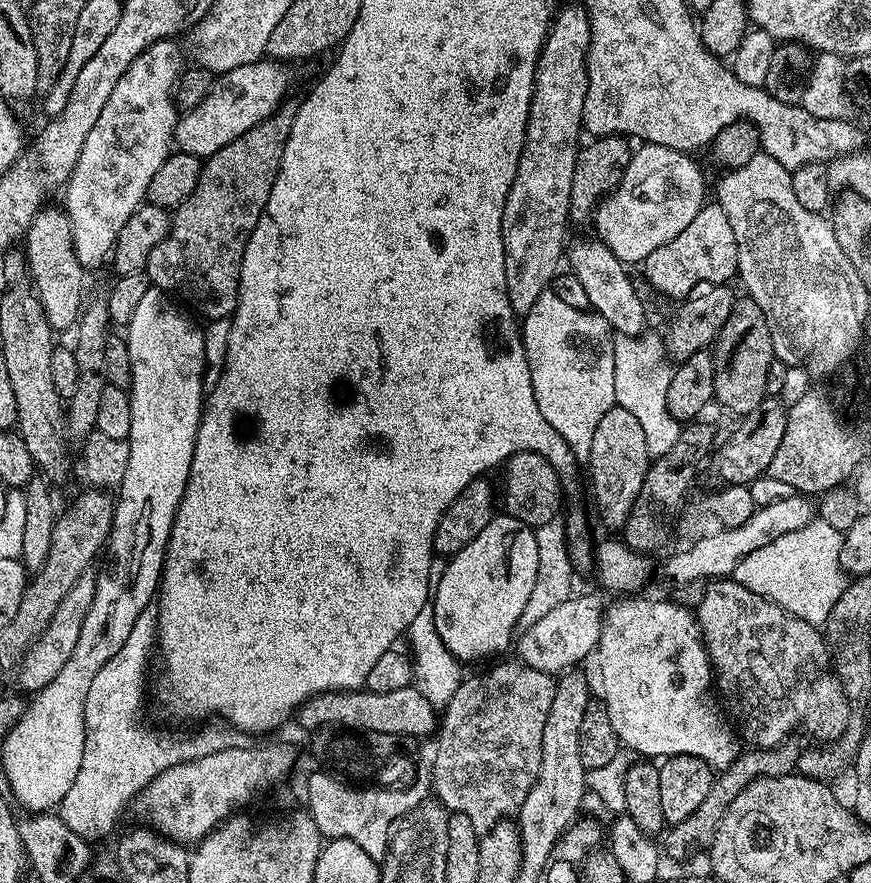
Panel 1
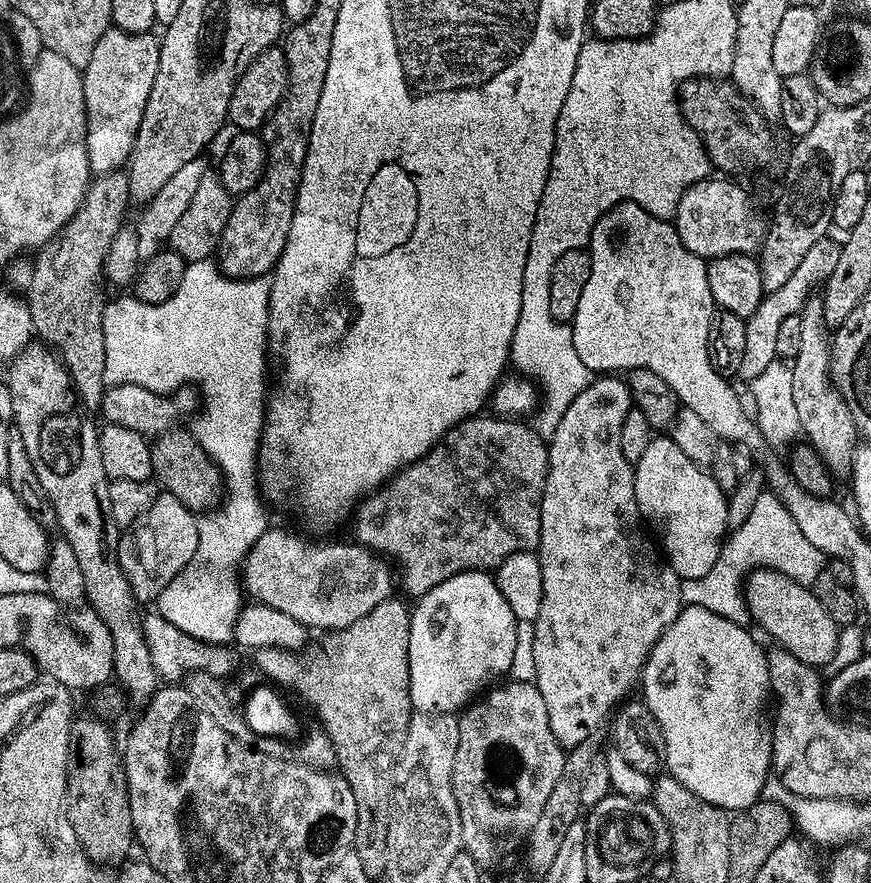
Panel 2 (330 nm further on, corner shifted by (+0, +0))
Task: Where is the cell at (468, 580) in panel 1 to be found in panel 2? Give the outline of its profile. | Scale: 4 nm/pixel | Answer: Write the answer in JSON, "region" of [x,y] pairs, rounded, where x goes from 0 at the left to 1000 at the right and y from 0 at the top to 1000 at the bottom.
{"region":[[[538,646],[521,650],[521,655],[512,655],[512,659],[498,664],[498,668],[481,676],[476,684],[472,690],[468,737],[471,790],[476,805],[527,807],[538,794],[550,789],[566,772],[573,771],[577,761],[587,762],[595,701],[573,667],[571,653],[564,647]]]}

